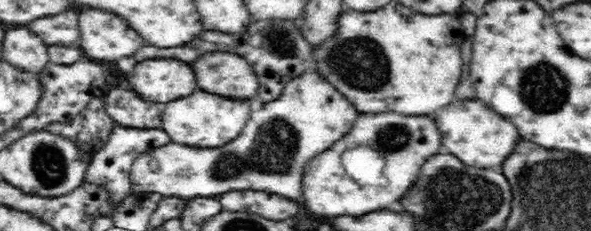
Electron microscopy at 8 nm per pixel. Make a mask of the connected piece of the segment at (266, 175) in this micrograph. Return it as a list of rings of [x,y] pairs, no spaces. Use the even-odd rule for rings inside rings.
[[[314,67],[313,70],[304,70],[287,82],[284,92],[274,102],[259,104],[252,112],[247,126],[236,142],[220,148],[194,148],[186,144],[168,142],[160,148],[142,154],[131,167],[131,189],[134,195],[143,193],[160,193],[164,197],[206,198],[217,197],[228,190],[268,190],[270,194],[284,196],[288,200],[298,202],[302,198],[302,174],[306,164],[320,152],[325,152],[336,140],[350,131],[358,118],[358,110],[348,100],[348,96],[340,91],[323,74],[322,70]]]

